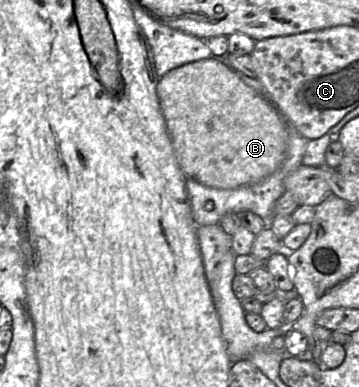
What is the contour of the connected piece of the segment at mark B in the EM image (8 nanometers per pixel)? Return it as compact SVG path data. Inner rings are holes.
M204 59L182 65L169 71L159 78L157 84L160 107L171 139L176 161L187 178L192 178L207 187L234 189L257 183L272 174L282 164L285 158L288 140L287 119L281 117L276 107L267 99L264 93L259 93L248 86L238 77L236 72L235 69L230 68L229 65L221 61Z

